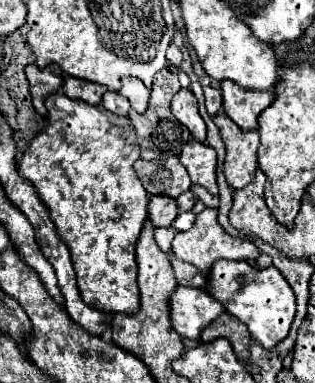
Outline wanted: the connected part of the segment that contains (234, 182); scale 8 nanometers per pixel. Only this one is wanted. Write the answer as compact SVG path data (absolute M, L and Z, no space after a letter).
M222 111L214 115L214 123L218 125L226 143L224 177L232 189L242 189L250 181L254 181L254 173L258 171L260 135L258 131L242 131Z

